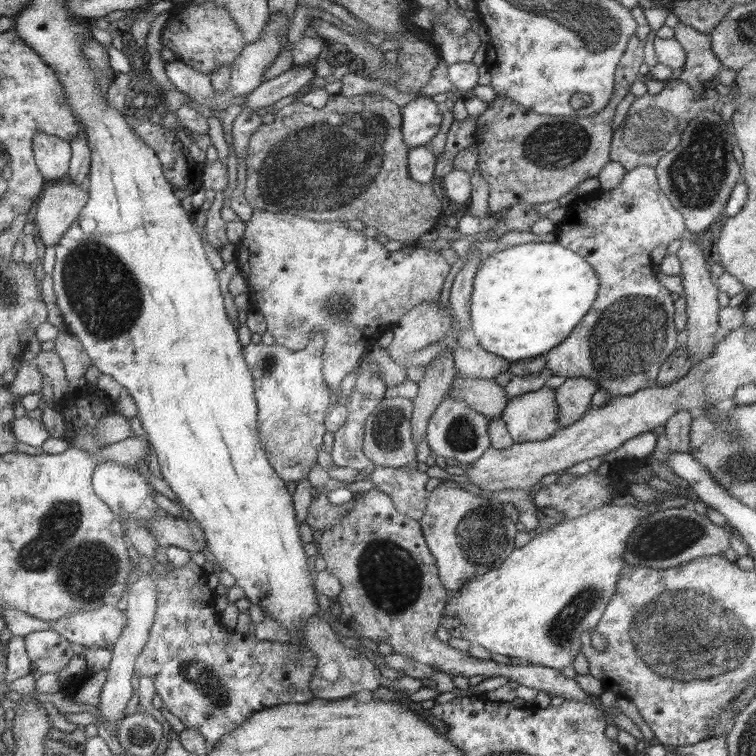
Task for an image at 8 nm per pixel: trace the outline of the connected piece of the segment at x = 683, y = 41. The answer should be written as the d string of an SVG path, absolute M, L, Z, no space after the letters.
M680 22L673 29L675 30L674 38L683 46L686 53L684 70L682 70L679 80L691 85L691 87L695 89L696 96L701 97L703 92L707 89L704 87L704 82L706 82L706 80L714 82L715 74L718 74L722 67L718 57L711 49L711 36L702 34L694 30L691 26L686 26Z

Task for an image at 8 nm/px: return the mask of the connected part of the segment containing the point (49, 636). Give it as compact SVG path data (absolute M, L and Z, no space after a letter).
M54 629L31 632L25 636L26 652L34 669L42 674L59 672L74 658L77 647Z

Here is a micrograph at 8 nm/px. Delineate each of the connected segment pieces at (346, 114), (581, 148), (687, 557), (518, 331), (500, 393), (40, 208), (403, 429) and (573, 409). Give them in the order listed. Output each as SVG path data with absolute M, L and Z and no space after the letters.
M370 93L351 97L340 94L332 95L328 99L327 106L321 109L314 108L310 104L302 104L296 100L294 103L280 109L275 114L274 122L268 125L262 123L252 133L249 142L247 142L247 160L245 161L247 170L246 189L243 192L245 198L252 209L293 214L294 216L306 218L306 220L332 221L344 224L359 220L366 227L375 227L378 230L378 235L387 236L390 241L402 241L408 244L408 246L414 245L414 242L424 232L428 232L436 224L438 218L441 218L442 201L435 195L435 189L432 188L430 183L424 184L410 176L408 156L411 147L403 140L403 134L400 134L400 122L403 122L403 120L396 120L396 104L390 102L384 95L371 95Z
M633 36L626 54L617 64L616 86L611 102L595 115L590 114L578 118L541 115L532 110L526 110L524 105L502 95L498 95L493 102L489 103L486 111L477 118L478 133L475 145L478 147L477 169L489 184L488 204L491 213L505 212L520 202L544 204L544 202L558 200L587 178L596 177L596 174L606 166L606 162L610 163L610 144L613 144L610 132L612 132L614 110L622 102L622 98L628 94L630 84L638 76L638 68L644 62L644 45L644 40Z
M691 506L667 508L654 511L640 520L626 538L626 548L621 557L626 565L668 569L704 556L721 555L726 549L731 548L729 539L732 534L734 531L731 528L714 524L706 515L699 514Z
M557 243L520 244L500 250L487 255L486 262L477 269L470 300L471 328L482 349L514 363L546 355L559 347L599 298L601 282L591 262Z
M460 373L454 375L451 389L446 395L466 401L468 408L474 408L489 418L500 418L509 401L506 389L498 385L495 379L470 378Z
M70 180L49 181L33 210L31 221L38 226L46 247L58 245L88 202L90 193Z
M404 397L384 398L365 422L363 453L375 464L400 468L416 460L412 431L412 402Z
M585 376L567 378L556 388L560 425L567 427L580 420L582 415L591 408L590 399L598 390L597 382Z

